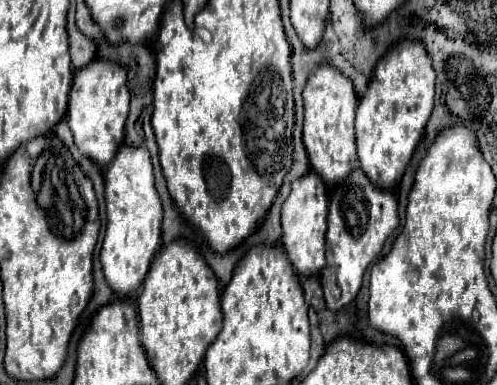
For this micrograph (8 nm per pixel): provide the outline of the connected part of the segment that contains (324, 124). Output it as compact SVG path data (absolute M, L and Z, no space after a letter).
M322 64L314 76L306 82L304 88L304 146L312 164L312 170L324 180L326 186L346 180L352 170L359 167L356 156L356 132L354 132L354 116L356 116L358 96L354 96L352 82L328 64Z

